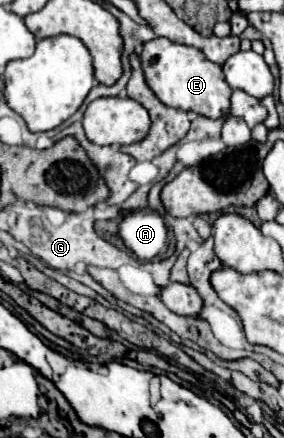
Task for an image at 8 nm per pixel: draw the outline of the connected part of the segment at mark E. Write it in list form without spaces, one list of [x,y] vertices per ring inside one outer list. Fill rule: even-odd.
[[[158,37],[142,45],[140,67],[144,73],[146,85],[166,107],[194,111],[210,119],[228,115],[228,97],[232,95],[232,89],[224,81],[222,67],[208,61],[200,49]]]

